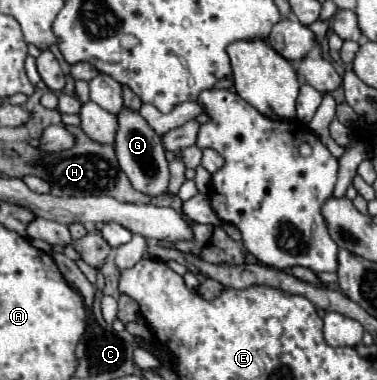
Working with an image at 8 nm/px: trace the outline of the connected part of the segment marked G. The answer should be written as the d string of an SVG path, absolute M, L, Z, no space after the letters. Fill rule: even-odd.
M122 108L116 114L116 120L118 120L118 130L116 130L114 148L116 148L118 164L124 170L124 174L130 178L134 188L138 188L140 192L144 192L148 196L158 196L158 194L166 192L170 172L168 172L168 160L164 156L162 138L148 126L148 122L136 110Z

